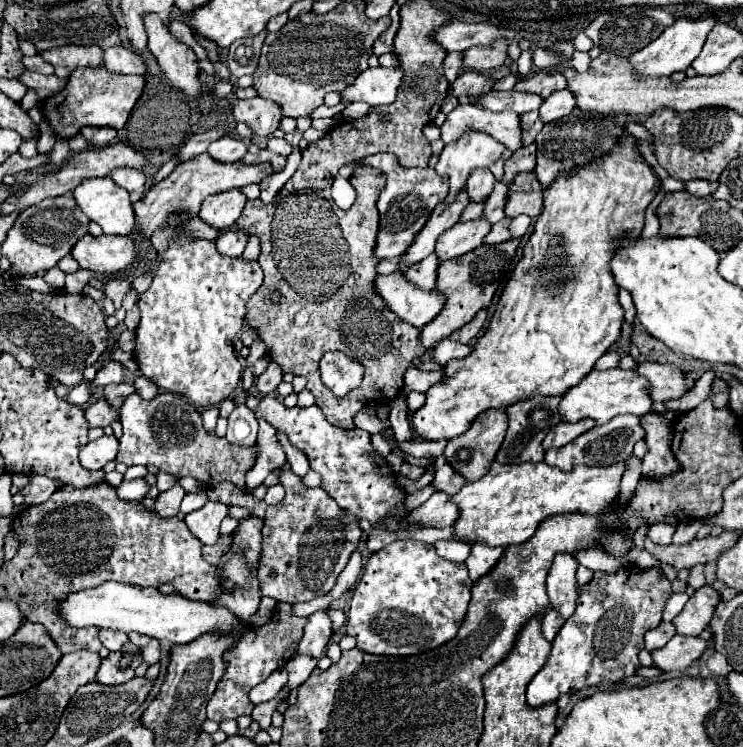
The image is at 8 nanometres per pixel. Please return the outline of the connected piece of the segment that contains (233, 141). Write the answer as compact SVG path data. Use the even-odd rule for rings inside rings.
M223 136L215 140L207 152L219 162L237 162L247 154L247 142L233 136Z

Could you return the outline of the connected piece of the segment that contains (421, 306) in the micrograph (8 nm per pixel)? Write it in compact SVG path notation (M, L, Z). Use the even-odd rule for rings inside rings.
M397 272L377 276L375 290L379 296L383 296L391 312L417 328L423 328L429 324L429 320L435 320L445 304L445 296L439 290L425 292L415 284L409 284L403 272L401 276L397 276Z

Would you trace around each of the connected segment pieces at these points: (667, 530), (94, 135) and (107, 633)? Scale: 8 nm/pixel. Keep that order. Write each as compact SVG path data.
M657 522L649 528L649 538L661 546L667 546L675 534L677 526L675 524L665 524L665 522Z
M81 128L81 134L95 146L105 146L117 136L117 130L113 130L113 128Z
M101 630L101 632L99 632L99 638L101 638L103 646L105 646L107 650L111 650L111 652L119 650L119 648L129 640L125 632L117 632L117 630Z

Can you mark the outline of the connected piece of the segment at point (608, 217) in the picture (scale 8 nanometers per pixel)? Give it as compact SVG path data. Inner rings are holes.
M629 136L623 138L611 154L587 166L573 168L545 190L543 214L537 216L535 230L523 248L523 258L517 262L517 268L499 298L487 332L477 340L467 358L451 360L443 368L443 380L429 388L425 406L411 416L413 428L423 440L461 436L469 430L479 412L489 408L505 410L511 404L521 402L523 396L527 400L537 392L543 396L565 394L593 370L595 362L619 338L623 326L623 308L617 300L619 286L613 280L609 262L623 246L621 240L635 240L641 236L645 210L655 198L657 188L657 174L641 160L633 136Z

